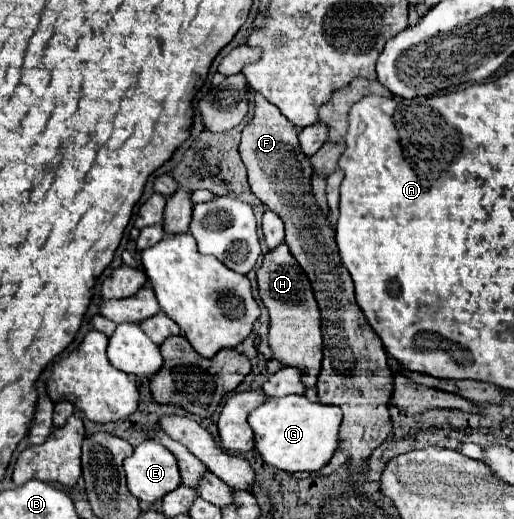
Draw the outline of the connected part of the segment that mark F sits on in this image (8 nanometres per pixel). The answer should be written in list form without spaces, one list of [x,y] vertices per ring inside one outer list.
[[[256,94],[254,104],[254,118],[242,130],[240,156],[246,164],[252,192],[264,206],[282,218],[286,226],[286,244],[312,282],[324,336],[324,360],[316,388],[320,402],[336,404],[344,412],[340,426],[340,450],[348,452],[352,472],[358,474],[370,452],[380,446],[392,430],[388,402],[394,388],[394,374],[388,366],[384,344],[356,304],[350,272],[342,264],[336,246],[336,226],[318,208],[312,194],[312,164],[300,150],[296,126],[264,96]]]

